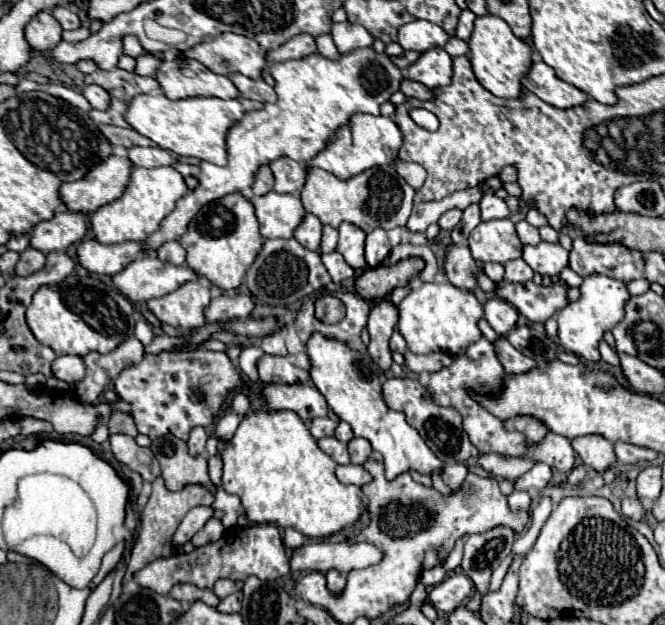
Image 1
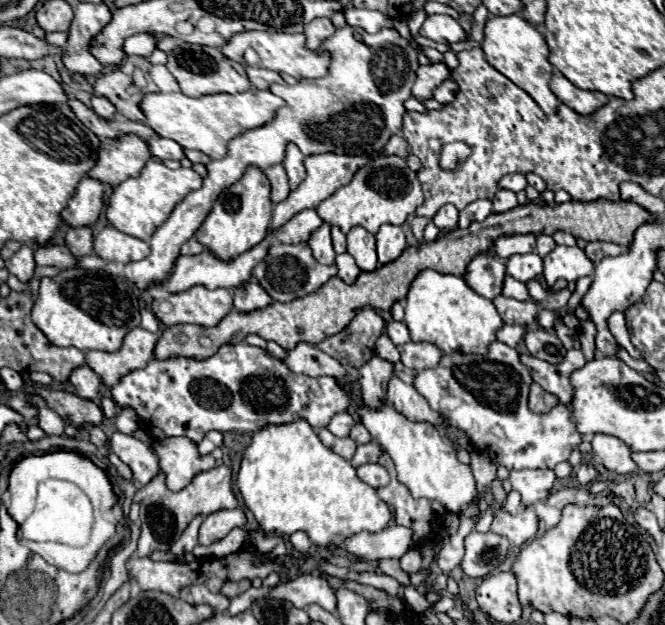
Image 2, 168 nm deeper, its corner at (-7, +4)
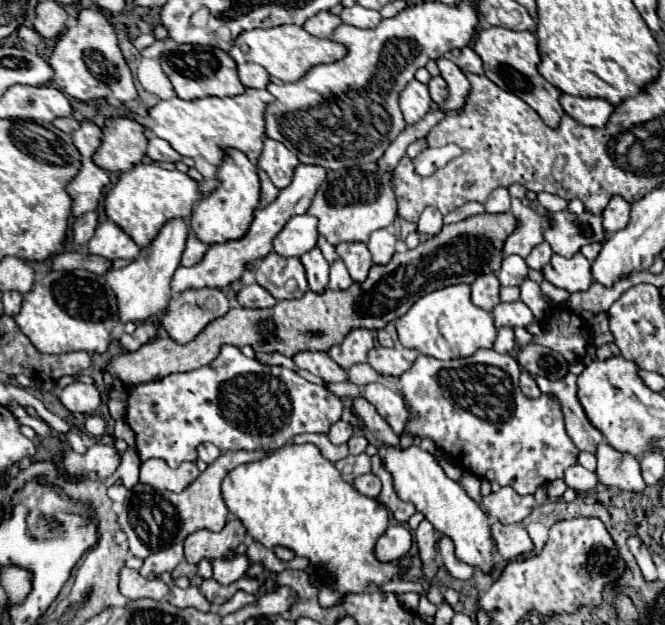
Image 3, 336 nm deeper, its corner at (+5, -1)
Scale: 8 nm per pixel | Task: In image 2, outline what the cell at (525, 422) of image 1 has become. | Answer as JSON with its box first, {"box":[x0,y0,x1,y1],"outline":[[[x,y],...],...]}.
{"box":[528,383,560,413],"outline":[[[532,383],[530,395],[528,395],[528,405],[534,413],[548,413],[548,409],[556,407],[560,401],[556,395],[550,395],[546,389],[542,389],[538,383]]]}

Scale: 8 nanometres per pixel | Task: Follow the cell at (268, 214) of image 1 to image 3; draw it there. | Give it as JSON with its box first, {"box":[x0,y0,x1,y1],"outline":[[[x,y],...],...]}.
{"box":[274,214,318,258],"outline":[[[310,214],[294,216],[290,222],[282,228],[282,232],[274,238],[274,250],[284,258],[300,258],[308,250],[316,246],[318,232],[316,232],[316,218]]]}

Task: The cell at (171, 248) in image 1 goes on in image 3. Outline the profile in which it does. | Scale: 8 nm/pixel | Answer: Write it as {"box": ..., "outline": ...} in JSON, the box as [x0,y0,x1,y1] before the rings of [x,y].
{"box":[180,234,208,266],"outline":[[[190,234],[188,240],[186,240],[186,250],[182,254],[182,262],[180,264],[182,266],[194,266],[196,262],[200,262],[200,258],[204,258],[206,250],[208,250],[208,246],[204,242],[200,242],[194,234]]]}

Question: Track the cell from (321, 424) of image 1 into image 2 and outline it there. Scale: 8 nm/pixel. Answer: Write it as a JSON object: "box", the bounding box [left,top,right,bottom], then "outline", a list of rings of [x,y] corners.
{"box":[328,413,354,437],"outline":[[[338,413],[338,415],[334,415],[332,421],[328,423],[328,431],[330,431],[332,435],[336,435],[336,437],[348,437],[352,425],[354,425],[352,415],[348,415],[348,413]]]}

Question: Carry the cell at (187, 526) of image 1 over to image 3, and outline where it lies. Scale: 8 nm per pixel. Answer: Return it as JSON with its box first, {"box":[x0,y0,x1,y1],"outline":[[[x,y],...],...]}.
{"box":[140,544,184,576],"outline":[[[176,544],[176,546],[170,546],[166,550],[160,550],[160,552],[154,552],[150,554],[142,568],[140,568],[140,574],[142,576],[148,576],[150,572],[156,572],[156,574],[162,574],[162,572],[172,572],[180,562],[184,560],[184,552],[182,552],[182,544]]]}

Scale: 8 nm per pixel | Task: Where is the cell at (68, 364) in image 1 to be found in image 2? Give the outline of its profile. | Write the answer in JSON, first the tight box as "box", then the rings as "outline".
{"box":[70,365,102,399],"outline":[[[80,365],[80,367],[72,369],[70,383],[76,387],[76,393],[84,399],[94,399],[102,385],[100,377],[88,365]]]}

